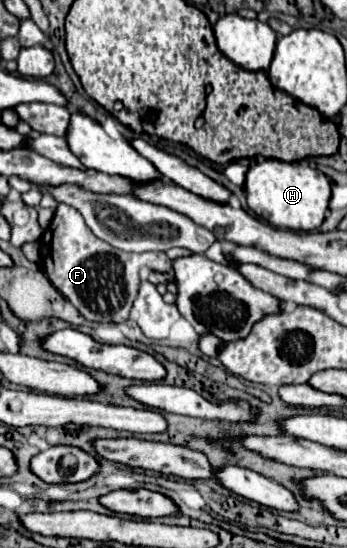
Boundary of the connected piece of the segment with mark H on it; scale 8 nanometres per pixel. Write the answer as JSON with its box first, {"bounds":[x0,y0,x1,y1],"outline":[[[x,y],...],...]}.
{"bounds":[246,159,330,231],"outline":[[[262,159],[246,173],[246,197],[248,207],[272,227],[292,231],[314,231],[325,219],[330,201],[330,179],[312,169],[306,161],[284,163],[276,159]]]}

